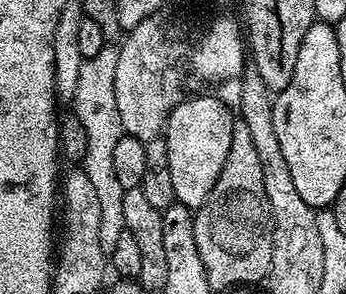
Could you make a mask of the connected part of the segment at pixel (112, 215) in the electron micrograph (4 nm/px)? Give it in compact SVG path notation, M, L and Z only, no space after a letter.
M107 44L99 55L85 59L78 68L79 79L76 80L76 92L72 103L79 124L86 129L86 151L82 154L80 169L88 176L88 181L93 185L96 197L100 200L100 244L108 252L116 244L120 232L126 228L123 188L116 171L112 168L116 140L120 140L124 133L120 124L120 112L116 108L117 59L118 46L114 44Z

